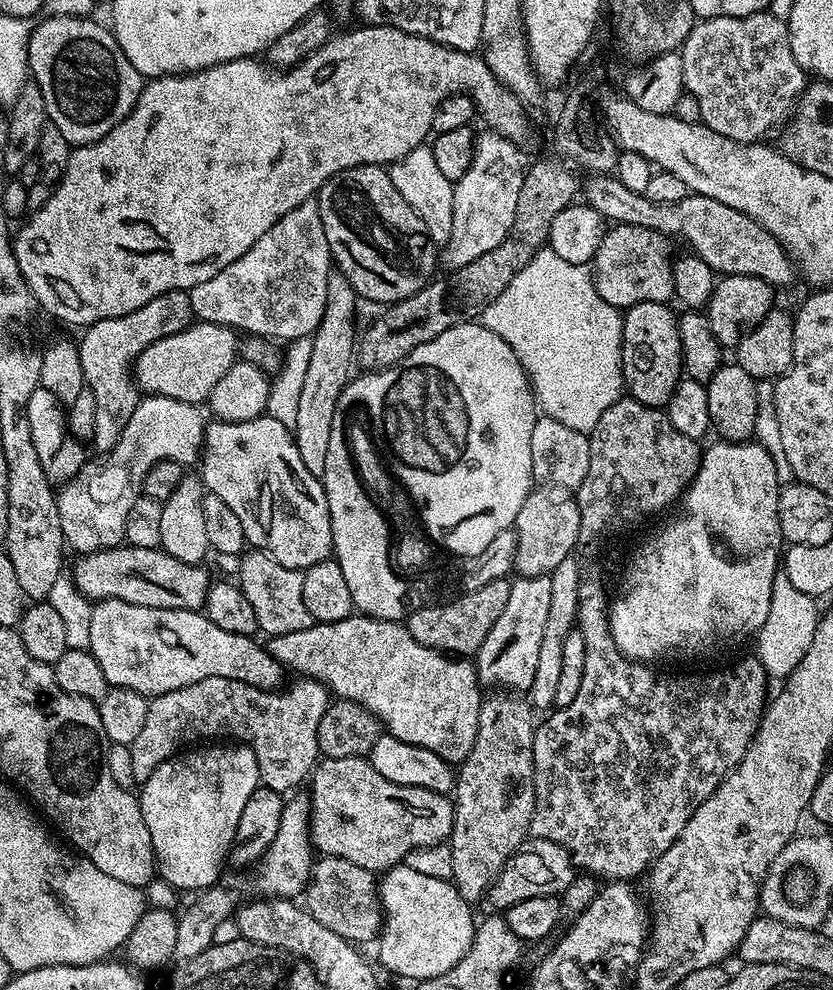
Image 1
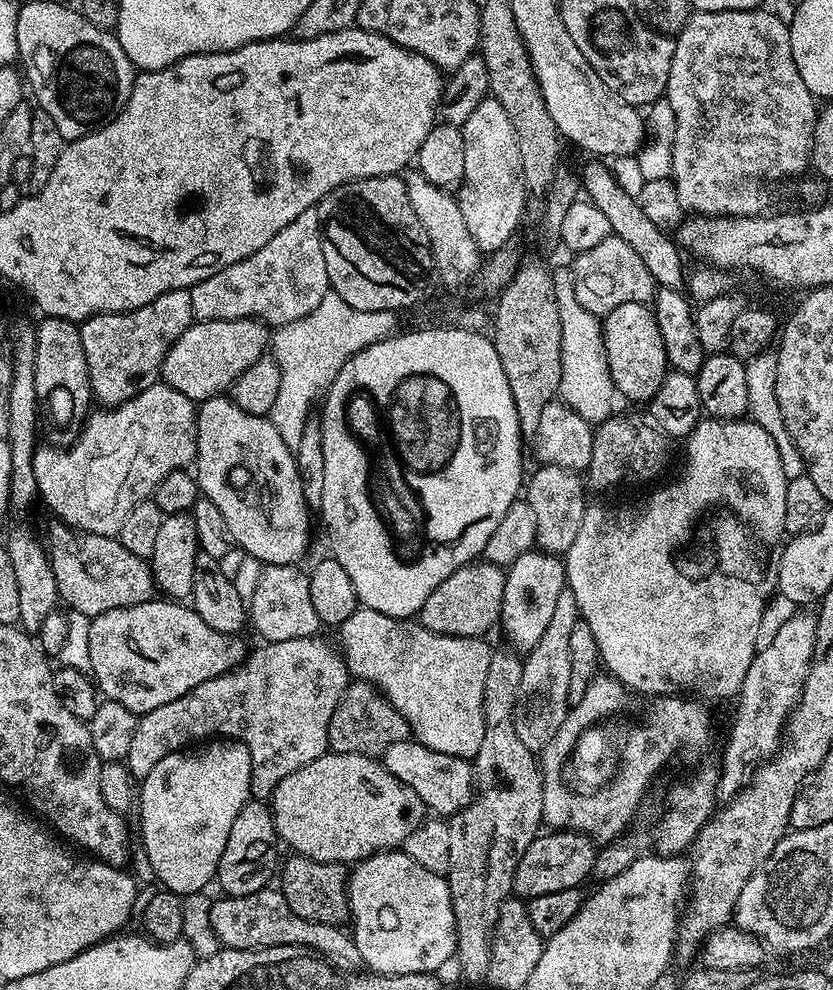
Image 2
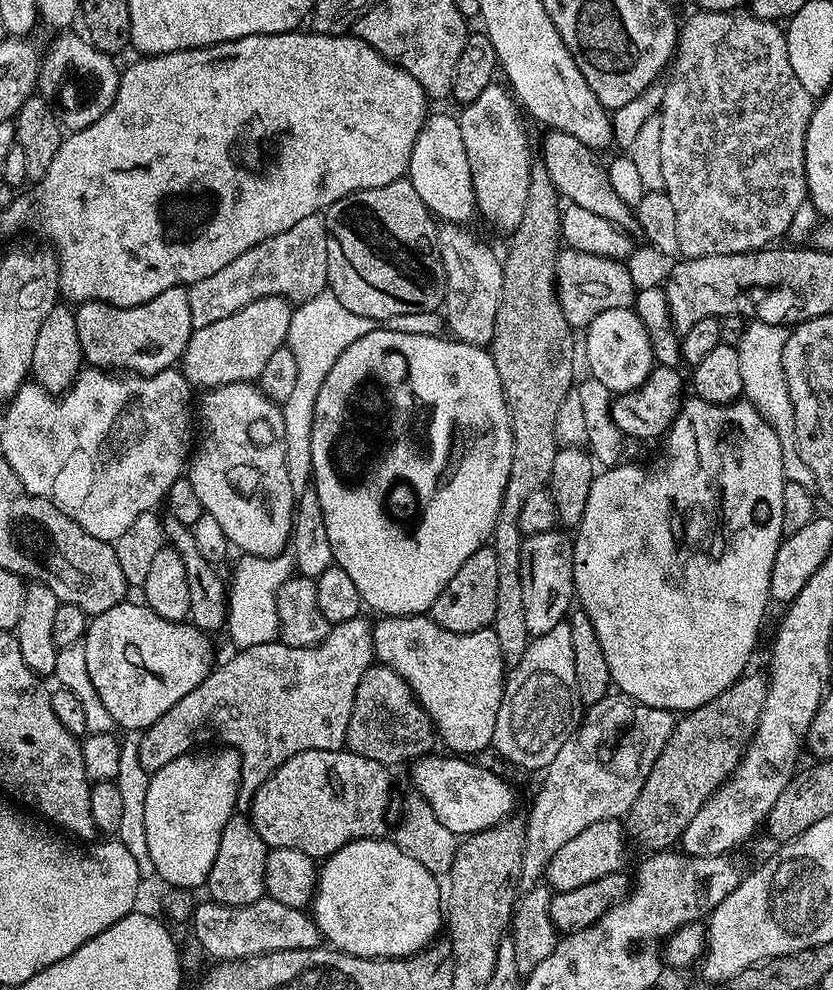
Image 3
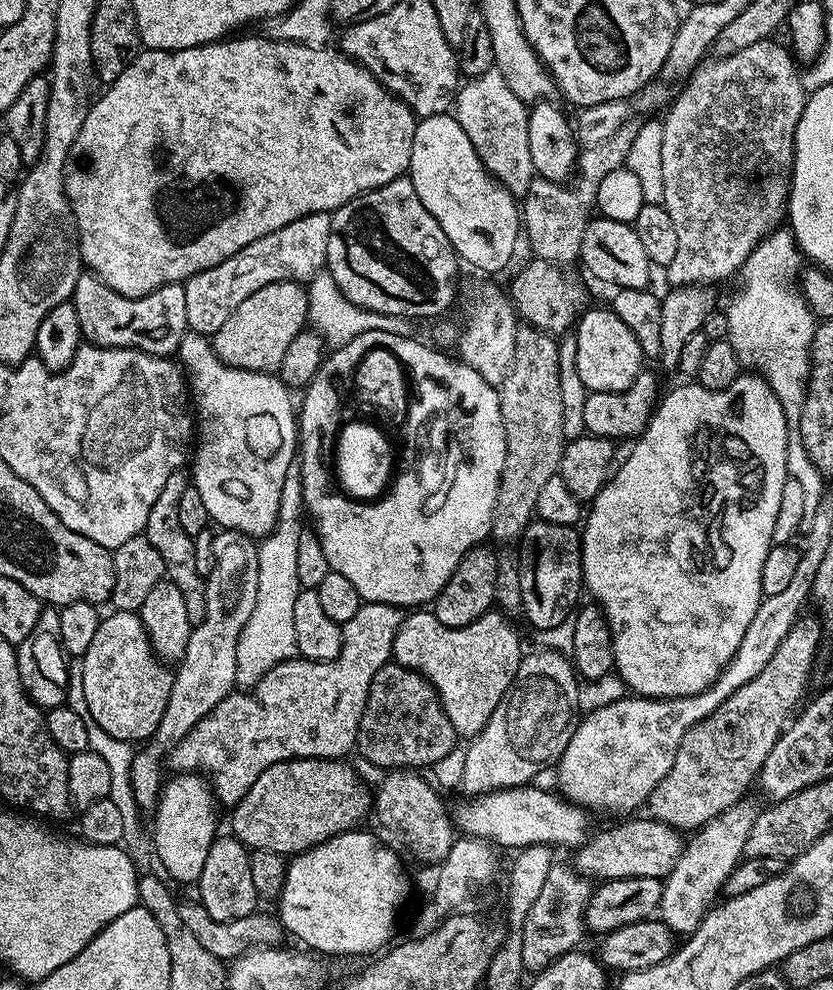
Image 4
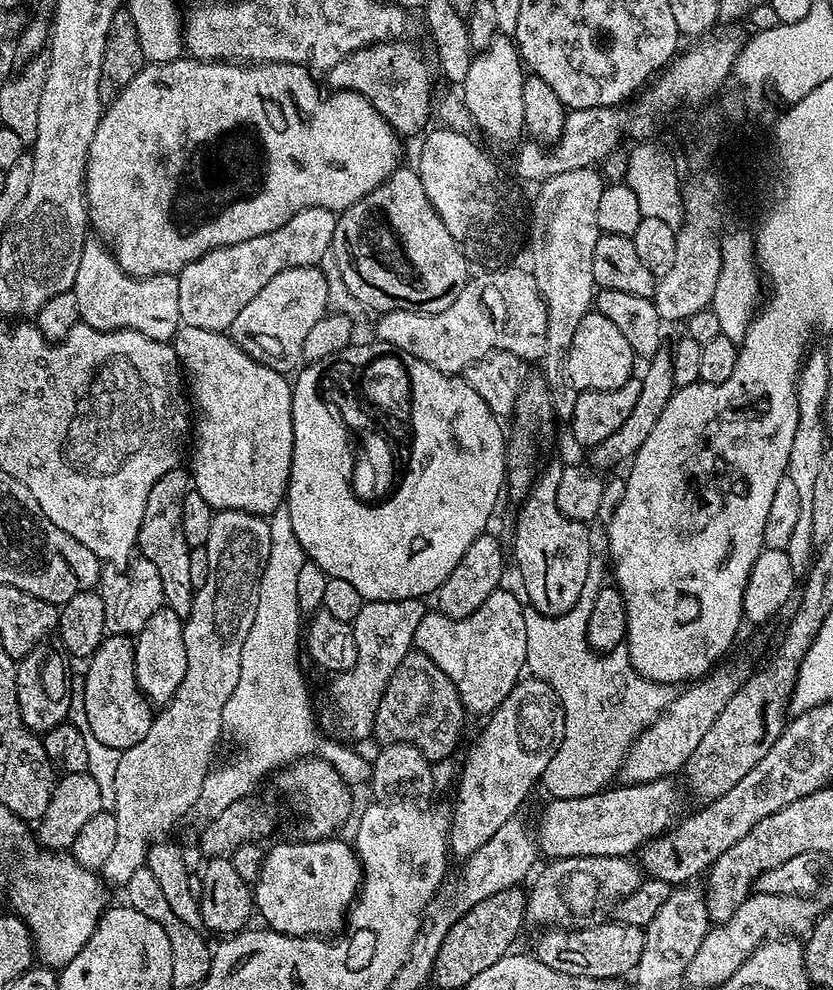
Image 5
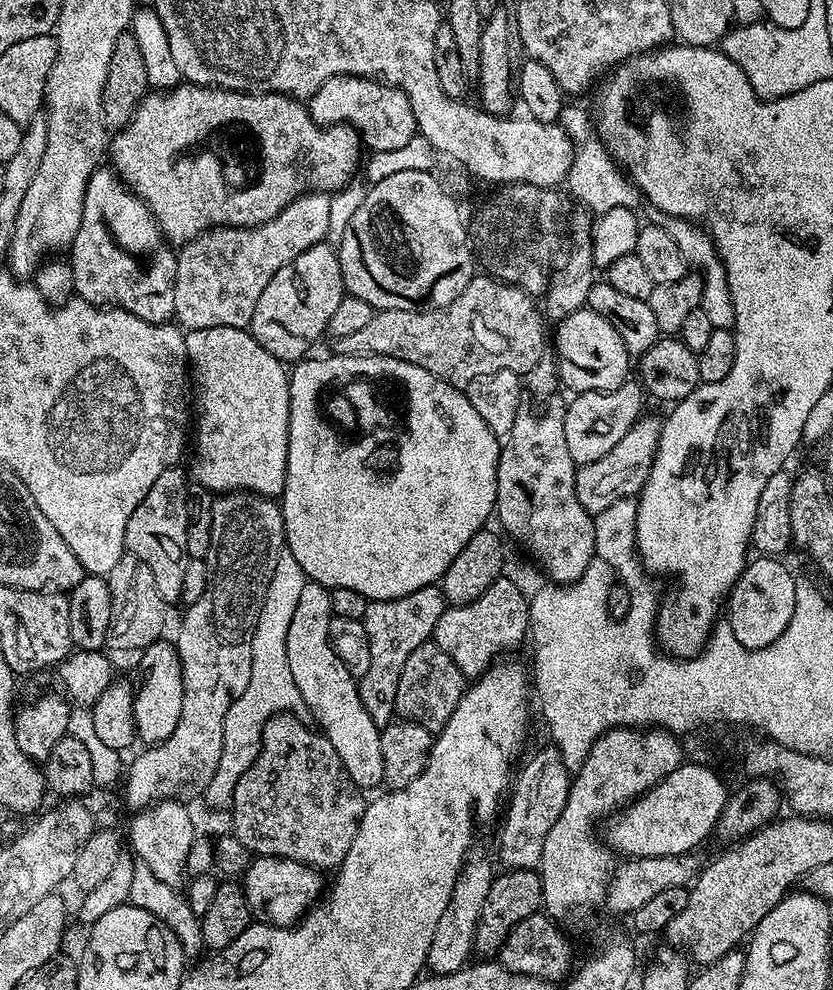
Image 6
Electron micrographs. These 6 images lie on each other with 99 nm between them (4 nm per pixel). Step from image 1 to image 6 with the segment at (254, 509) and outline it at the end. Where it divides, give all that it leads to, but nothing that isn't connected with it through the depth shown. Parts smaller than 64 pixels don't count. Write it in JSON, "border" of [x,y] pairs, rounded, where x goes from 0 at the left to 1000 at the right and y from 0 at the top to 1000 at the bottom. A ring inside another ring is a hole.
{"border":[[[262,329],[247,333],[229,333],[222,338],[223,358],[228,369],[228,380],[233,385],[233,436],[235,432],[235,481],[234,488],[241,489],[256,499],[271,497],[309,497],[312,501],[336,503],[341,499],[341,488],[346,478],[346,381],[342,369],[324,354],[319,354],[304,340],[301,334],[276,329]]]}

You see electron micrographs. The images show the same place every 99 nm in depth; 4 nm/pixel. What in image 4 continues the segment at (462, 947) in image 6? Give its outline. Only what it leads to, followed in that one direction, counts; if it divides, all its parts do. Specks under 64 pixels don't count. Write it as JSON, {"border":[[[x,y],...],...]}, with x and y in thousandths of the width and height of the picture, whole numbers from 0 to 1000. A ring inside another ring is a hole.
{"border":[[[647,657],[628,664],[610,700],[598,709],[588,729],[561,748],[552,792],[562,802],[639,792],[641,782],[671,769],[697,722],[697,688],[685,666],[666,657]]]}

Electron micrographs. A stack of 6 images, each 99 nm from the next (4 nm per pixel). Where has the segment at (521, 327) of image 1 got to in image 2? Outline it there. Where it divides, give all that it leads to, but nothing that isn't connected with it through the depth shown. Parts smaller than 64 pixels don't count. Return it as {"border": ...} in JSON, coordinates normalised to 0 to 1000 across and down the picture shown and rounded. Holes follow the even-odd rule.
{"border":[[[681,274],[667,275],[667,304],[672,310],[675,325],[675,382],[672,383],[671,403],[694,417],[700,424],[719,426],[730,423],[736,415],[735,403],[742,397],[732,382],[732,370],[727,366],[727,349],[723,334],[721,320],[705,315],[689,297],[687,280]]]}

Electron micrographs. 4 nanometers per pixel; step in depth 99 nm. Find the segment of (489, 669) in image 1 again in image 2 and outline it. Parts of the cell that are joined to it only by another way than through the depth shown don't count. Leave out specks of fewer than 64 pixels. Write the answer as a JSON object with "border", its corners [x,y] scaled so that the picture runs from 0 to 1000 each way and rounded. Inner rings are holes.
{"border":[[[640,556],[627,560],[605,579],[607,596],[603,600],[603,620],[599,633],[610,641],[609,649],[621,660],[631,661],[641,653],[646,653],[646,644],[660,632],[660,624],[665,621],[665,612],[670,609],[670,600],[679,592],[677,585],[677,568],[671,561],[660,558]]]}

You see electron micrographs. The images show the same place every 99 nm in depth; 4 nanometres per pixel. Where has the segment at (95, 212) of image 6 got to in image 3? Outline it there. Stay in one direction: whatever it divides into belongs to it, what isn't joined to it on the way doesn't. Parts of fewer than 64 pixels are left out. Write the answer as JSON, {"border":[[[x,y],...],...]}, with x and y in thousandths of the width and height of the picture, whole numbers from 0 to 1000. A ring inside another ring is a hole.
{"border":[[[221,289],[194,293],[190,301],[180,301],[180,305],[155,311],[143,311],[121,303],[103,303],[90,312],[90,316],[94,325],[94,345],[98,349],[98,358],[109,371],[121,374],[154,373],[169,380],[182,380],[190,374],[188,369],[173,368],[168,360],[154,360],[152,354],[139,352],[134,343],[158,343],[163,352],[170,351],[173,343],[198,343],[199,346],[211,351],[212,357],[218,358],[233,334],[228,325],[226,291]]]}

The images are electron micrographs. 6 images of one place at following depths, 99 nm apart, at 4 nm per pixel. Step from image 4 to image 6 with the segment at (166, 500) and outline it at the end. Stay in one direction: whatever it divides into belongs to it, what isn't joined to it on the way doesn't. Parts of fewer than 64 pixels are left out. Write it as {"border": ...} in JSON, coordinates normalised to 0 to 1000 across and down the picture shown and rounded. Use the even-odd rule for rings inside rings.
{"border":[[[216,471],[194,475],[194,479],[190,479],[190,484],[185,486],[185,491],[180,491],[175,503],[170,503],[161,519],[156,519],[156,527],[151,527],[150,559],[180,572],[180,580],[185,580],[185,592],[190,592],[190,600],[194,600],[197,609],[202,612],[216,610],[218,588],[227,568],[223,556],[227,488],[227,482],[221,482]]]}

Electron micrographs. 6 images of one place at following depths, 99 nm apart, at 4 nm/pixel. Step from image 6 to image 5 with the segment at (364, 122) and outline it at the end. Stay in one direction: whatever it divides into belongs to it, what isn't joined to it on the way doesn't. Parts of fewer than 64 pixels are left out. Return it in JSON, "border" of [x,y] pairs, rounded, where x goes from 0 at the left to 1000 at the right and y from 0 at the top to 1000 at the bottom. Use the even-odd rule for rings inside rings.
{"border":[[[485,42],[469,46],[443,44],[439,48],[430,48],[425,55],[393,70],[391,77],[405,90],[433,93],[465,121],[471,122],[471,128],[480,138],[490,139],[498,133],[508,134],[515,128],[514,116],[521,113],[519,73],[497,45],[480,43]]]}

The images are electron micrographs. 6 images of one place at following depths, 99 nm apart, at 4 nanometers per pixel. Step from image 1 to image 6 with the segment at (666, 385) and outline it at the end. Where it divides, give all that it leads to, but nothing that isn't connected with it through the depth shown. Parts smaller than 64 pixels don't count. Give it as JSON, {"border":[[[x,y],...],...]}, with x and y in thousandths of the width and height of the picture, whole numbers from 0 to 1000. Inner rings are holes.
{"border":[[[699,310],[683,319],[676,319],[666,328],[667,331],[667,372],[672,375],[672,384],[682,392],[688,392],[688,397],[699,396],[731,396],[742,394],[755,383],[754,367],[756,361],[752,349],[747,349],[747,341],[742,341],[737,329],[727,325],[727,321],[721,321],[719,317],[713,317],[706,310]]]}

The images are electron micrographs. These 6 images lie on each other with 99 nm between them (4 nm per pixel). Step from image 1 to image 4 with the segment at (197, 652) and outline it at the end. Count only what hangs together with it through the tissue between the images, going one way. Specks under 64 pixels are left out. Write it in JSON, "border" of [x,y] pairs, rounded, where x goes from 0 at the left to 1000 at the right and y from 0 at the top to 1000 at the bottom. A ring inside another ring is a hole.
{"border":[[[136,617],[133,621],[121,625],[113,645],[108,647],[108,657],[103,657],[94,671],[98,677],[98,698],[103,701],[103,714],[108,716],[108,727],[118,729],[118,733],[122,733],[132,745],[178,749],[186,744],[190,729],[194,729],[194,721],[199,721],[199,709],[204,705],[209,679],[182,656],[182,649],[178,647],[173,630],[164,619]]]}

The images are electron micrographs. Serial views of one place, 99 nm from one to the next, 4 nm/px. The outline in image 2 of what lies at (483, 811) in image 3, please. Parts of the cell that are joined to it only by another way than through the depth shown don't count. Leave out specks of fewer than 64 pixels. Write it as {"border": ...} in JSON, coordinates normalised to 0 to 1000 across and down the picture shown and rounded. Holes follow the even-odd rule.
{"border":[[[491,745],[473,749],[473,754],[461,759],[459,771],[478,790],[487,790],[487,794],[507,806],[510,817],[525,825],[541,826],[569,807],[569,776],[558,765],[526,762],[526,758],[516,758]]]}

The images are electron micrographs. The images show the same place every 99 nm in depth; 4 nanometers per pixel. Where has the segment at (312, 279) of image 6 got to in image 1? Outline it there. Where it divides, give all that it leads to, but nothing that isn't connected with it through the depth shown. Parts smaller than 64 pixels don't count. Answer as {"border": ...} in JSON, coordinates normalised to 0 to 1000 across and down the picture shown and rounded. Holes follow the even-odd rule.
{"border":[[[232,325],[222,335],[204,337],[204,341],[193,343],[184,342],[182,347],[175,349],[175,354],[170,354],[170,358],[163,362],[161,383],[169,397],[209,402],[214,406],[236,410],[244,409],[248,405],[252,394],[257,394],[261,386],[270,380],[271,374],[276,374],[276,370],[283,368],[286,363],[283,342],[286,342],[285,336],[265,327]]]}

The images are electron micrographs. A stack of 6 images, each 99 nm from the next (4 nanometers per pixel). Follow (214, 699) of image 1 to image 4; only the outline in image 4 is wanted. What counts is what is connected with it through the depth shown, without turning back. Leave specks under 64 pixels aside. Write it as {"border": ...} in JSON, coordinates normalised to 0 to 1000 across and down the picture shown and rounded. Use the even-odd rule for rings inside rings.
{"border":[[[433,609],[430,620],[411,631],[413,652],[403,667],[345,667],[325,675],[301,698],[275,699],[262,713],[257,713],[257,717],[252,717],[252,721],[247,721],[247,725],[242,725],[242,729],[238,729],[238,733],[233,733],[233,737],[200,757],[200,775],[211,782],[248,782],[261,809],[265,813],[281,814],[295,806],[295,798],[310,790],[310,782],[315,782],[315,778],[324,778],[324,774],[334,770],[354,767],[413,768],[417,760],[427,756],[430,729],[435,729],[435,721],[439,717],[444,689],[449,689],[449,681],[471,667],[473,644],[485,623],[486,619],[471,610]]]}

